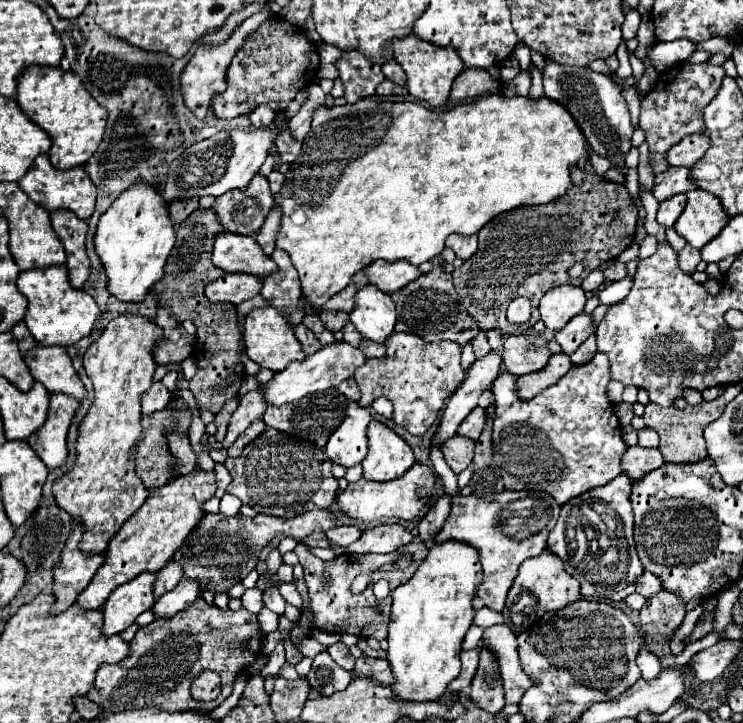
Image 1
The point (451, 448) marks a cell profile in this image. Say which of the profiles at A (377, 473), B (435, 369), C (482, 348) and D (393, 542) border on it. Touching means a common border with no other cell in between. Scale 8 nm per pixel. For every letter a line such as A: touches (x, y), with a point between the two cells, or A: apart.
A: apart
B: apart
C: apart
D: apart

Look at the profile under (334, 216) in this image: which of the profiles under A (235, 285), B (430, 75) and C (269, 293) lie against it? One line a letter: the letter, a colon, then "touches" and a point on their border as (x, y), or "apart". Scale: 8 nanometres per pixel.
A: apart
B: touches (423, 102)
C: touches (294, 270)

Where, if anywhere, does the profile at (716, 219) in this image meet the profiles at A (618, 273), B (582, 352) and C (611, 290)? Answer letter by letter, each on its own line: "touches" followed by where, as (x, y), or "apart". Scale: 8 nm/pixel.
A: apart
B: apart
C: apart

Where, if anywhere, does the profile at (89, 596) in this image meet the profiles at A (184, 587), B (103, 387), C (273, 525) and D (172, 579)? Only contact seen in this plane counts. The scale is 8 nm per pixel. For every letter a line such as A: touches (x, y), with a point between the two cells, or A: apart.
A: apart
B: touches (125, 521)
C: touches (187, 536)
D: touches (163, 566)

